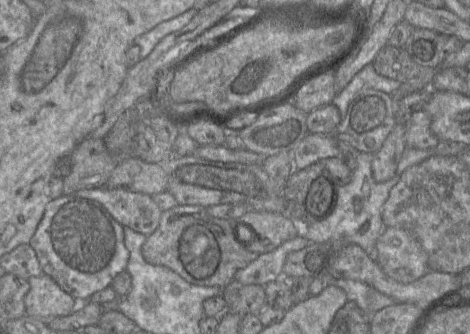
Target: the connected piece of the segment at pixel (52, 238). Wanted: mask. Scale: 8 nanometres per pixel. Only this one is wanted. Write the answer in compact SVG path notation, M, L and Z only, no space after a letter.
M62 195L48 202L29 245L35 251L43 273L50 276L77 303L86 302L92 294L109 287L114 278L126 270L129 260L123 226L100 203L75 195Z

